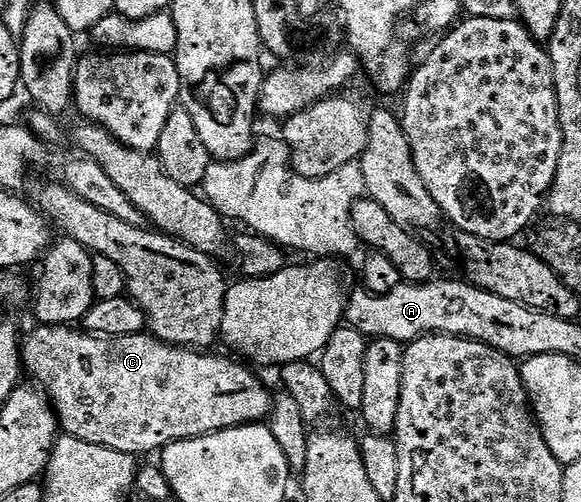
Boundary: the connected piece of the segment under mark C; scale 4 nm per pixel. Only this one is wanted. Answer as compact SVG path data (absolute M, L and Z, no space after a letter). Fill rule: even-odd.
M37 327L23 341L23 369L38 377L47 390L60 428L68 436L78 437L99 447L111 447L120 453L153 453L176 441L218 433L236 425L252 425L268 418L273 397L252 373L225 357L209 357L208 352L166 345L152 335L133 333L130 337L94 337L73 327Z

